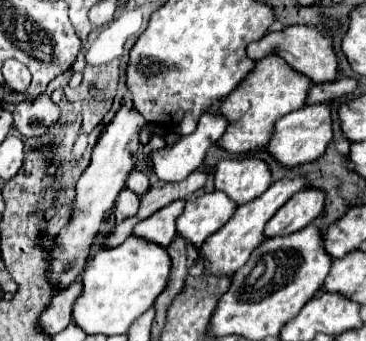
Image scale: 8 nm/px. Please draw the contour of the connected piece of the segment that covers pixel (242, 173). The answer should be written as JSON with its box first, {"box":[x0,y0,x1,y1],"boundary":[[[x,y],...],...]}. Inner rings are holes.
{"box":[213,157,271,205],"boundary":[[[253,157],[219,161],[213,169],[213,175],[215,189],[225,191],[237,205],[253,201],[271,185],[269,165]]]}

